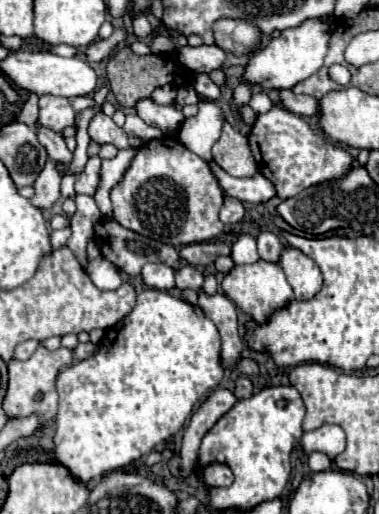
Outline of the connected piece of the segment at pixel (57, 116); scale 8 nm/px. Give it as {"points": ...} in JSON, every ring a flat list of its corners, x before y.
{"points":[[42,96,40,98,40,124,48,128,66,128,74,126,76,110,68,98,60,96]]}

